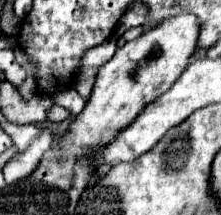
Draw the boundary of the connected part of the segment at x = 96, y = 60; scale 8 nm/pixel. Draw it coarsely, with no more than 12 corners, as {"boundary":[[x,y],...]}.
{"boundary":[[115,39],[87,51],[81,67],[101,67],[117,49]]}

